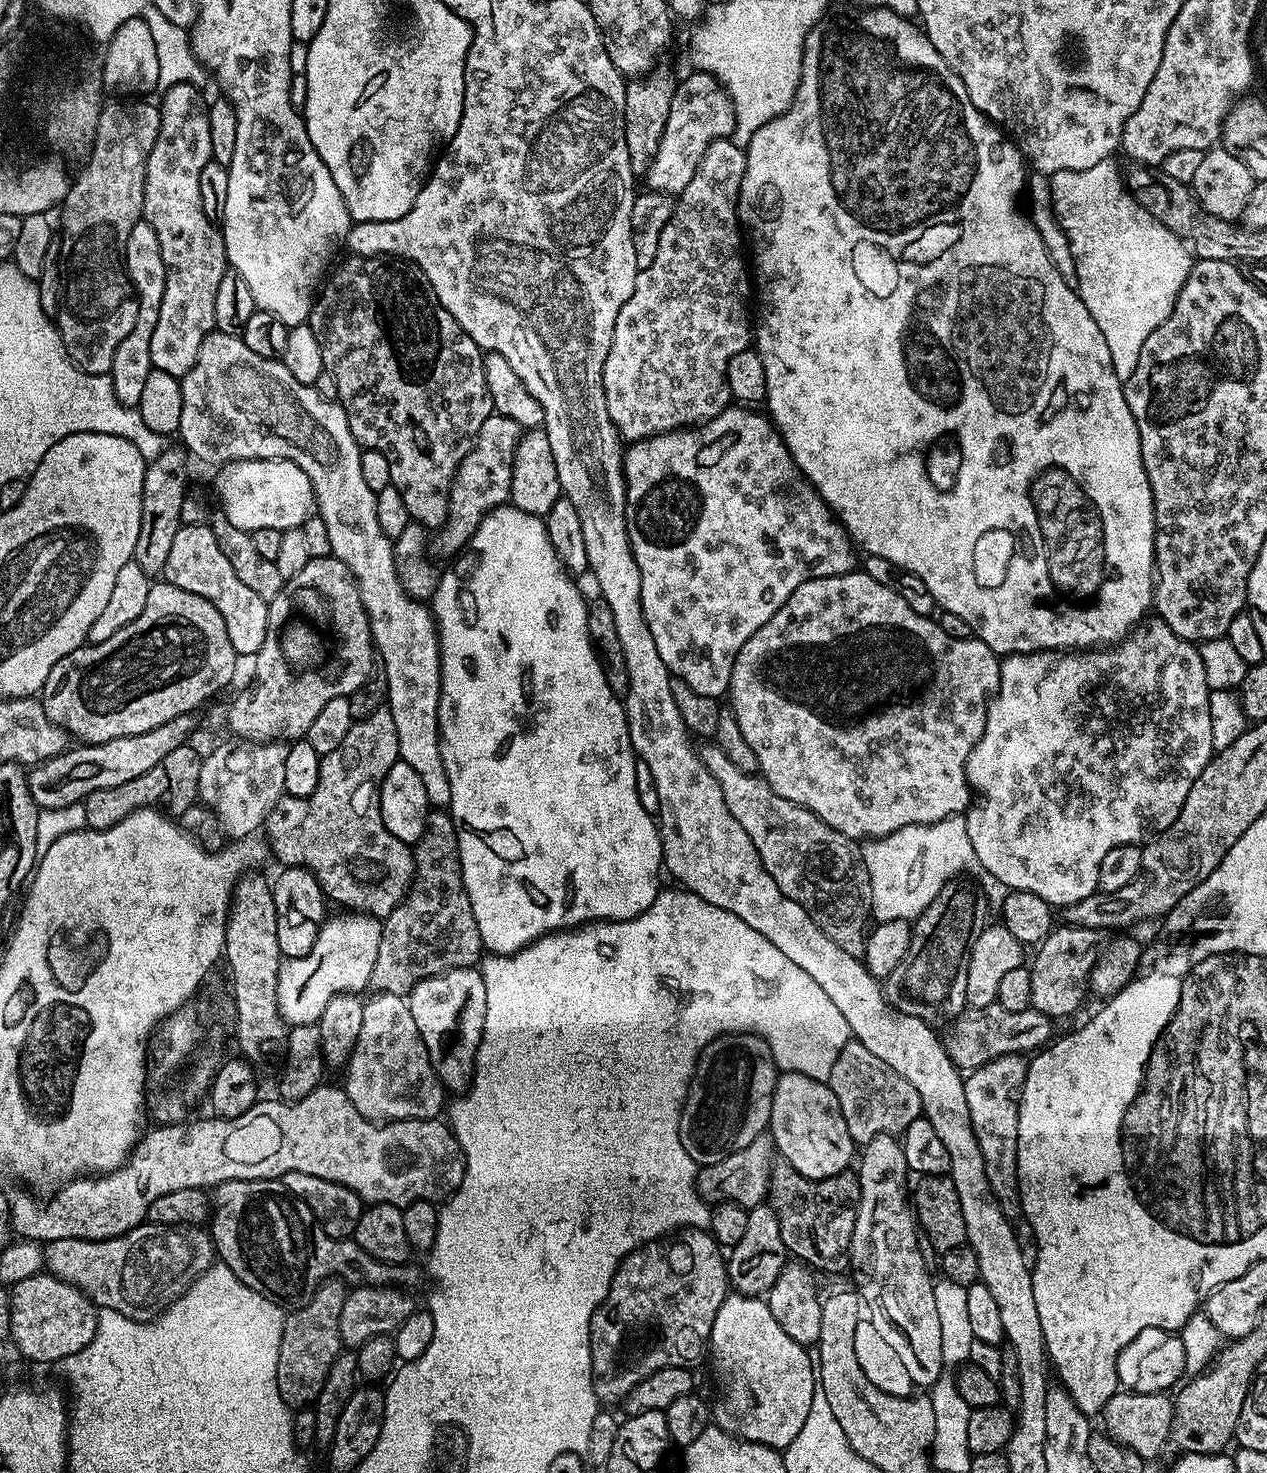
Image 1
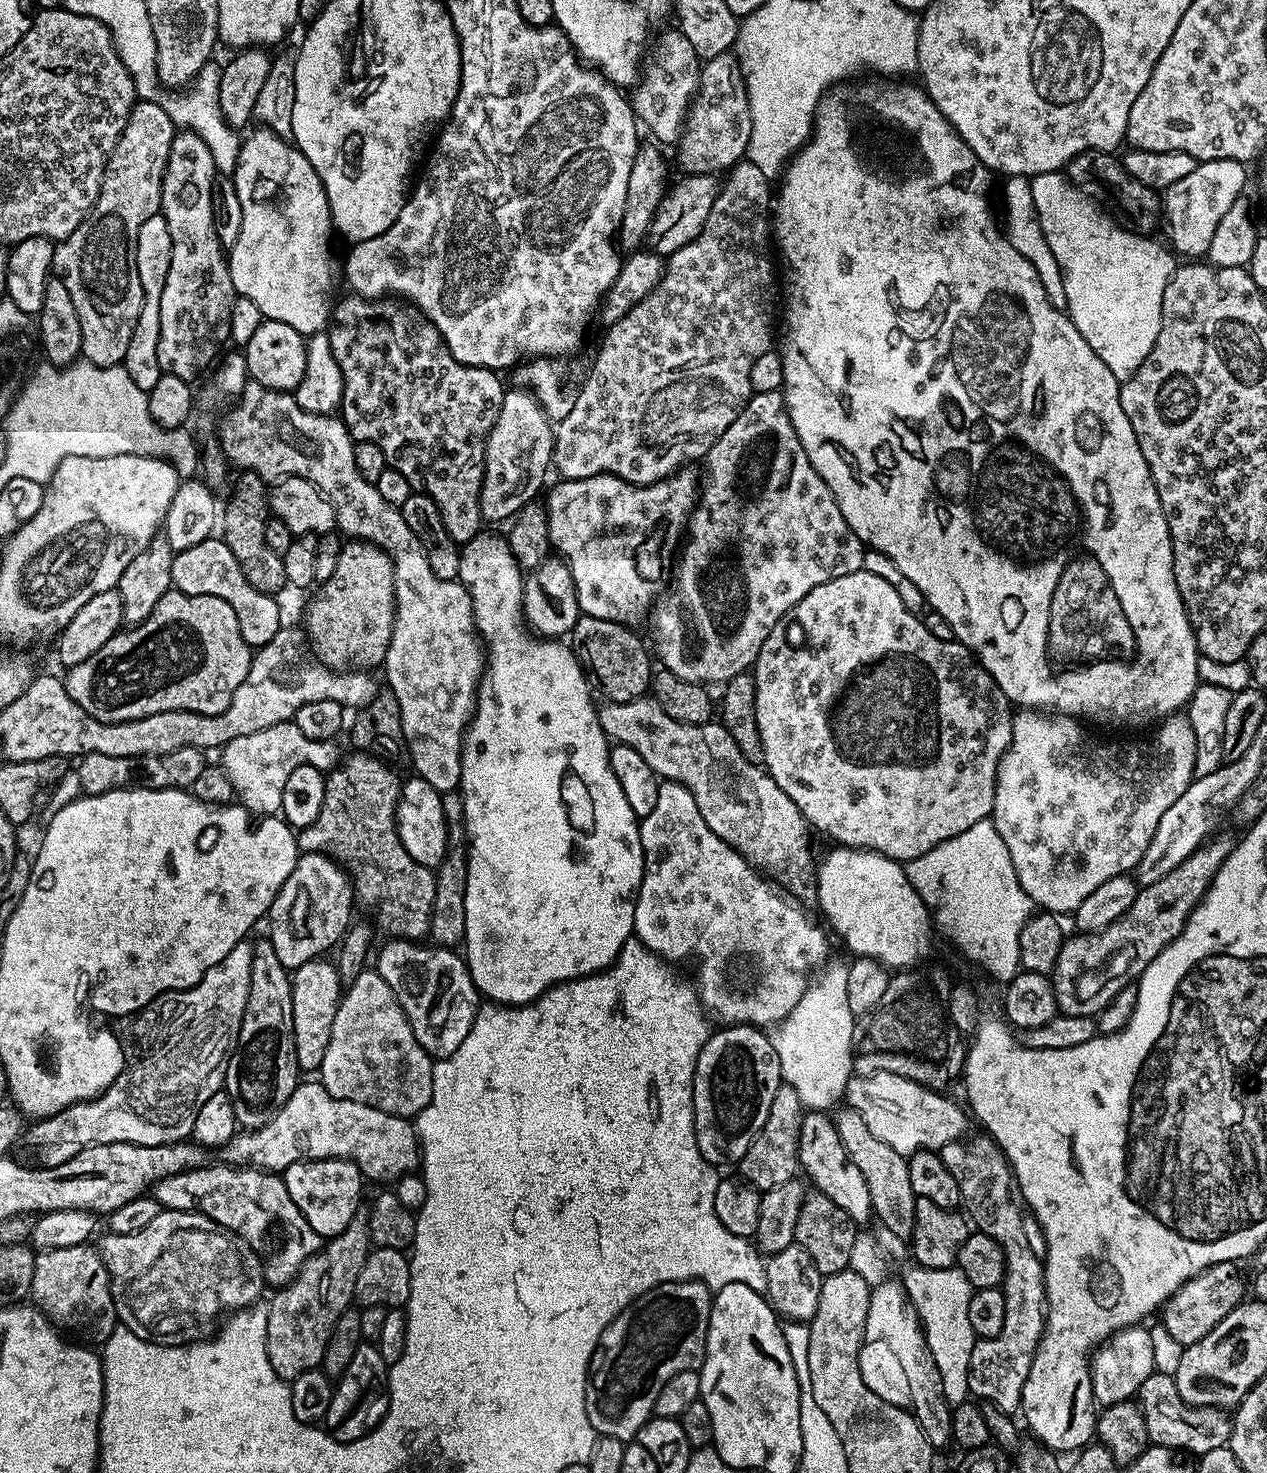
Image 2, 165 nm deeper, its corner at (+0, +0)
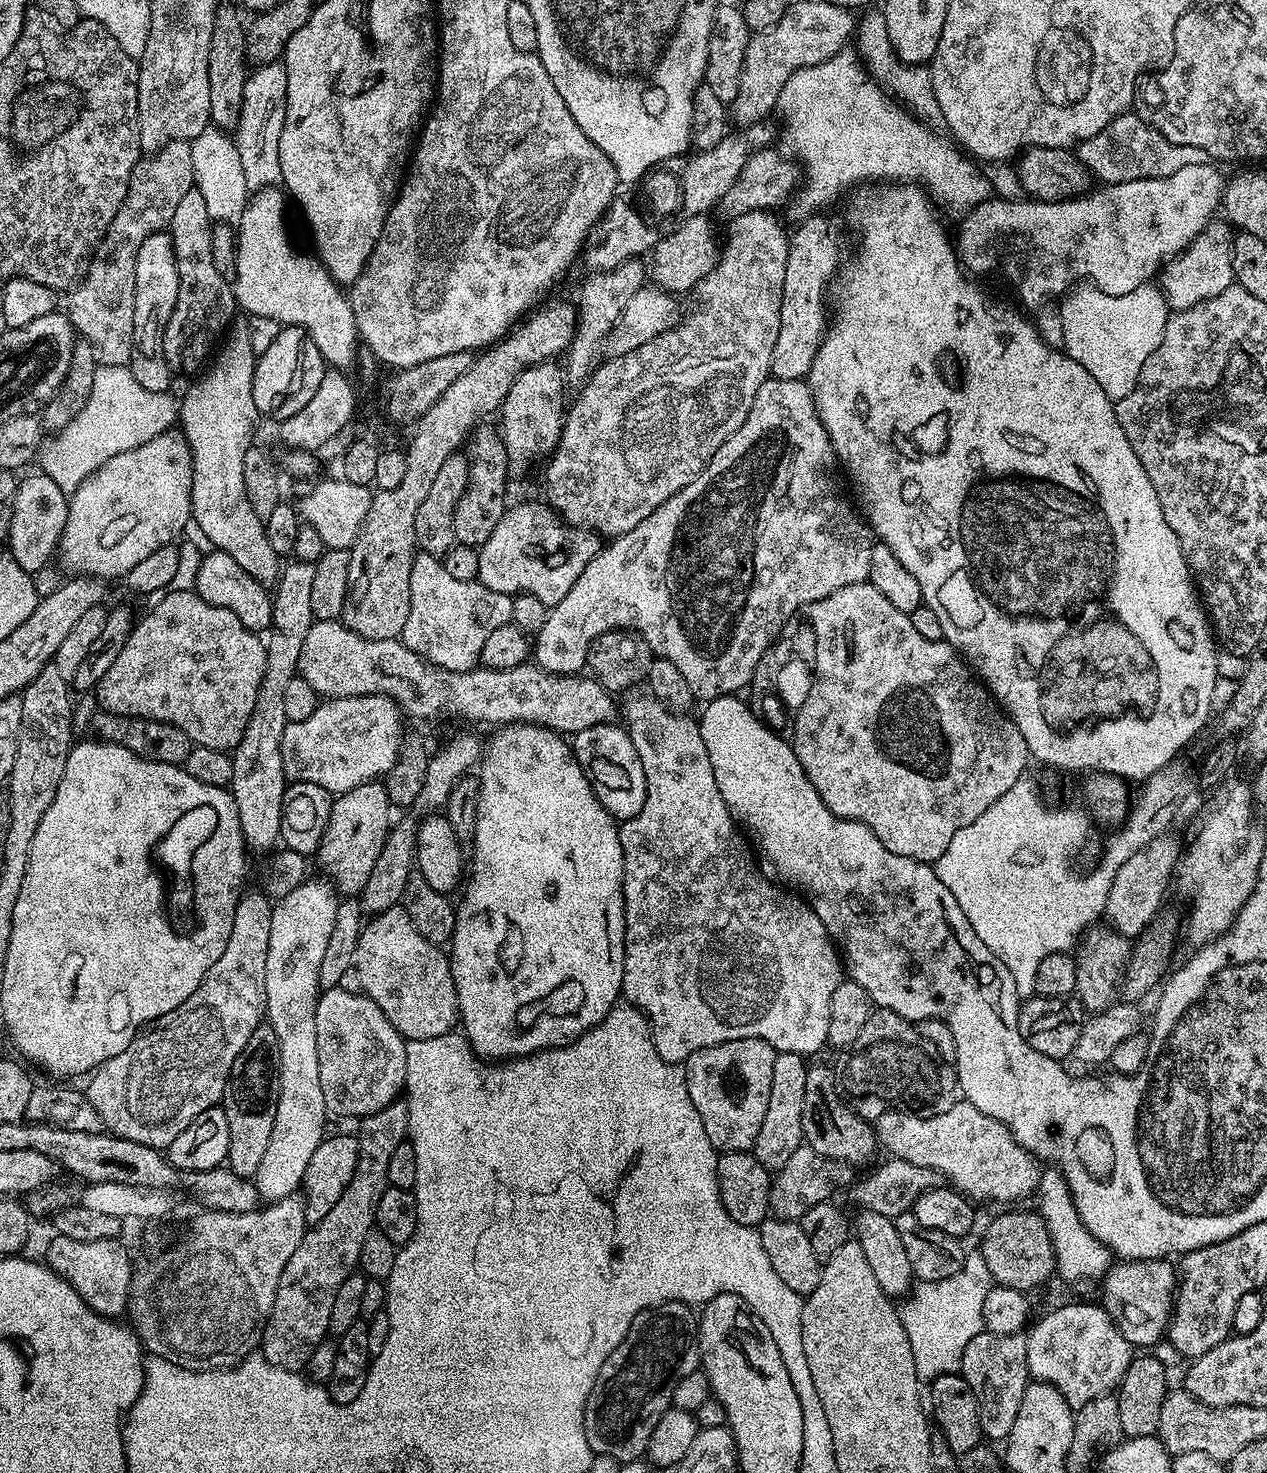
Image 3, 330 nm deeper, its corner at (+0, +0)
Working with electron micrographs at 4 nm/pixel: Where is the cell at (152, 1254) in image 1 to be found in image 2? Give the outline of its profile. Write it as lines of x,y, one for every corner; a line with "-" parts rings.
161,1210
154,1218
154,1222
150,1222
150,1226
138,1230
138,1234
108,1234
105,1237
105,1240
98,1244
98,1251
109,1274
109,1286
112,1291
114,1306
116,1307
117,1321
123,1327
129,1328
134,1334
138,1334
138,1338
148,1340
151,1344
189,1345
201,1339
205,1334
211,1333
214,1325
225,1314
231,1313
233,1310
253,1307
259,1301
256,1299
259,1298
260,1291
265,1291
266,1288
264,1283
264,1265
260,1263
260,1258
256,1252
242,1237
231,1232
229,1228
222,1227
218,1222
206,1218
201,1212

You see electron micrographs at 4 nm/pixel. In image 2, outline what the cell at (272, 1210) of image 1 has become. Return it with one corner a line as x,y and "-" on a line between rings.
227,1162
220,1164
209,1163
202,1168
188,1168
173,1176
167,1176
154,1185
154,1199
161,1209
173,1212
201,1212
206,1218
218,1222
222,1227
229,1228
231,1232
242,1237
250,1245
264,1265
265,1285
283,1286
298,1274
304,1261
322,1247
322,1237
302,1218
302,1210
294,1206
290,1198
290,1190
286,1190
283,1179
279,1175
267,1170
251,1166
233,1166

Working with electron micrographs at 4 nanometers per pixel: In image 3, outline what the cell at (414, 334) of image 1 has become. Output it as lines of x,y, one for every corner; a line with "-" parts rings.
480,426
471,433
470,471
468,473
468,489
462,494
458,506
454,510
454,534
456,543
479,549
494,534
498,522
502,522
502,514
506,510
504,499
508,496
508,459
506,446
495,427

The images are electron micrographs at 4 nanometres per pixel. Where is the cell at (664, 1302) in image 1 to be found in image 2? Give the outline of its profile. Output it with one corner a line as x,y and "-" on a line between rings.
700,1280
659,1284
646,1295
639,1296
630,1307
622,1309
612,1319
610,1326
606,1326
600,1345
592,1355
592,1367
586,1386
586,1414
590,1418
590,1426
594,1426
597,1434
625,1442
632,1440
647,1420
653,1419
658,1390
662,1390
662,1386
666,1386
674,1374
699,1369
706,1354
706,1334
713,1295
713,1289
707,1288

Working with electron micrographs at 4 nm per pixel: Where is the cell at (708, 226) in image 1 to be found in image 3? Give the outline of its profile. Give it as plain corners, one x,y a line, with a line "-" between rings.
763,208
762,210
750,210
746,214
738,214
731,217
728,223
728,237
723,237
720,258
717,260
714,270
706,274
696,285
696,309
685,315
670,330
658,334
658,338
650,338
638,350
634,350
625,356
611,357
607,362
597,364
596,371
584,381
579,389
580,394
576,401
571,401
566,415
563,417
563,428
560,441
547,459
548,470
544,476
544,492
547,503
558,513
561,520
569,526
579,526
589,529
601,537
615,538
634,530
638,522
650,518
662,502
666,502
682,486
694,482
694,478
714,458
718,446
746,422
746,414
750,414
750,406
754,406
754,394
762,390
762,382
770,378
772,359
774,358
774,342
778,342
778,326
782,318
782,290
786,282
786,258
788,257
789,233
784,233
780,220
775,211

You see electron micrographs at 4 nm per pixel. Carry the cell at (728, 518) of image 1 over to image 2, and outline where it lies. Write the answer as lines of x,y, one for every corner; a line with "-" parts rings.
685,466
680,471
675,472
673,476
667,476
664,480
659,480
653,484
631,484
622,478
612,476
609,472
603,472
597,476
590,478
582,478
581,480
565,480
561,479
560,484
556,484
552,489
549,487
548,502
546,501
546,511
548,515
549,526
549,542
551,547
562,557
564,565
570,570
570,574
574,580
574,590
577,594
578,606
581,613
594,618
606,618
613,620
619,624
627,624
636,626
636,623
643,618
648,612
648,603
652,600
652,595
656,592
656,572
660,572
664,568
664,555
671,550
681,539
682,533
685,531
688,517
692,515
692,509
695,508
698,499
698,476
692,473
691,467

